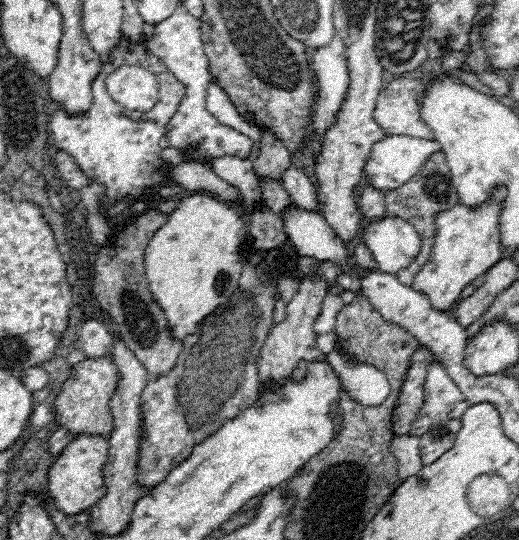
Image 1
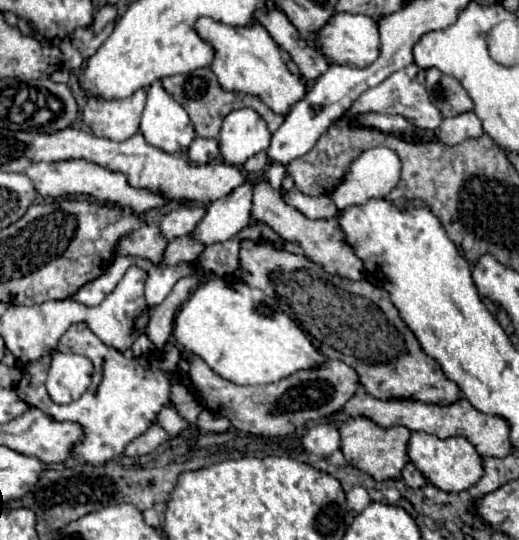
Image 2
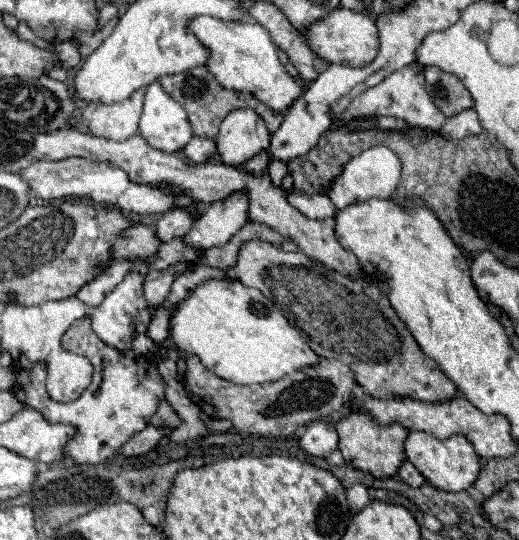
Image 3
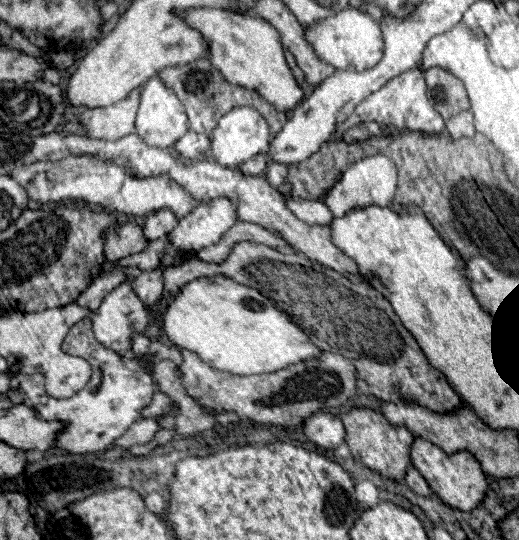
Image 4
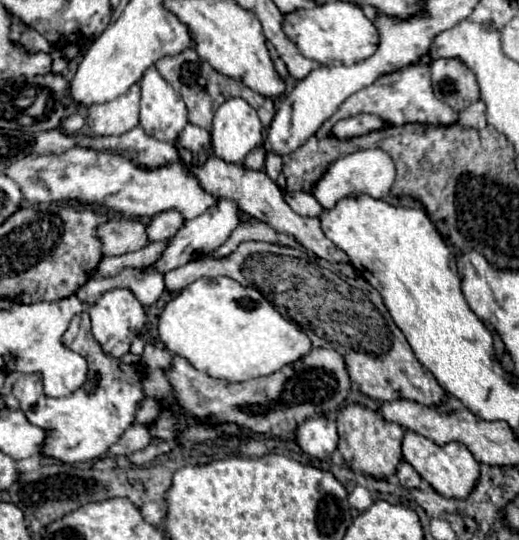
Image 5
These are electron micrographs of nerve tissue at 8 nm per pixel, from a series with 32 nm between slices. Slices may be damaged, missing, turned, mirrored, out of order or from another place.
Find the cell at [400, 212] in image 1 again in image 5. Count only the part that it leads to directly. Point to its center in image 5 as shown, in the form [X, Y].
[202, 88]

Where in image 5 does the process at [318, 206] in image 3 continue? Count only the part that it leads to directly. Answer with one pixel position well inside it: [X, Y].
[303, 204]

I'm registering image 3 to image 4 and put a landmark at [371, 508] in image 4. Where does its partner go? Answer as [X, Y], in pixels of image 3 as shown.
[362, 509]

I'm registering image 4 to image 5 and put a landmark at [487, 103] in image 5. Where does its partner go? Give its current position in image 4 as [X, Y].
[476, 108]

